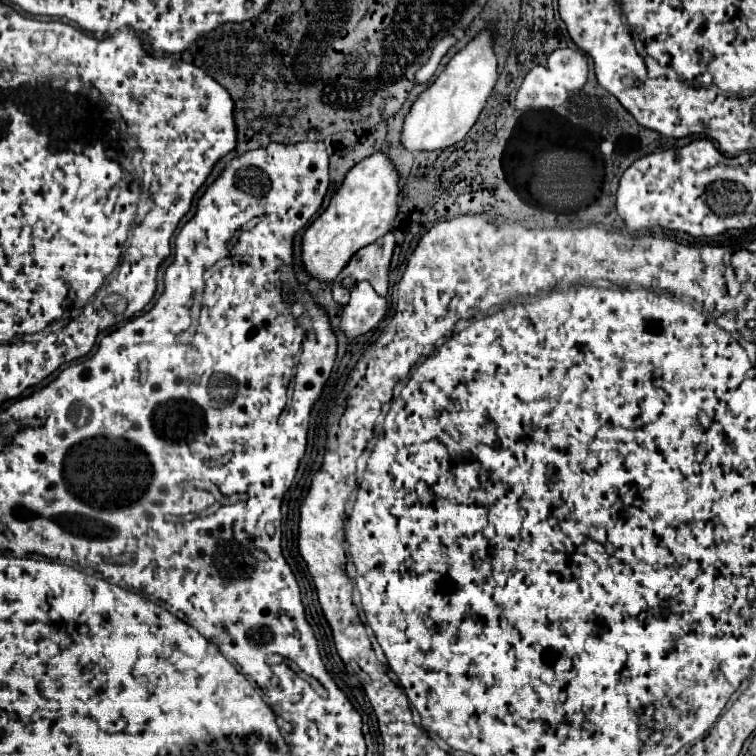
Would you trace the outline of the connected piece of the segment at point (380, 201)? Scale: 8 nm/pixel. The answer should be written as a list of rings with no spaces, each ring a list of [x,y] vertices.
[[[375,152],[355,164],[345,176],[341,188],[331,198],[327,210],[313,220],[303,234],[303,262],[313,278],[333,282],[349,258],[393,230],[401,206],[399,172],[385,152]]]

